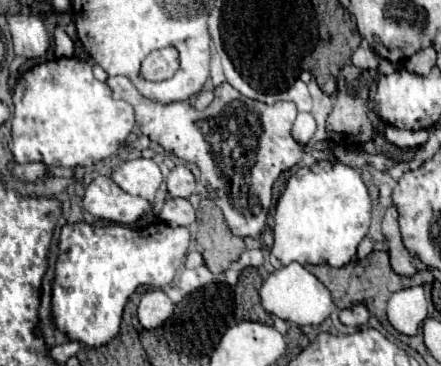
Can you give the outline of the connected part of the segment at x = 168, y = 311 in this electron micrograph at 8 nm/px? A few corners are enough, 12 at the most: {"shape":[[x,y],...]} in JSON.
{"shape":[[160,289],[142,295],[138,319],[144,329],[160,327],[174,303]]}

